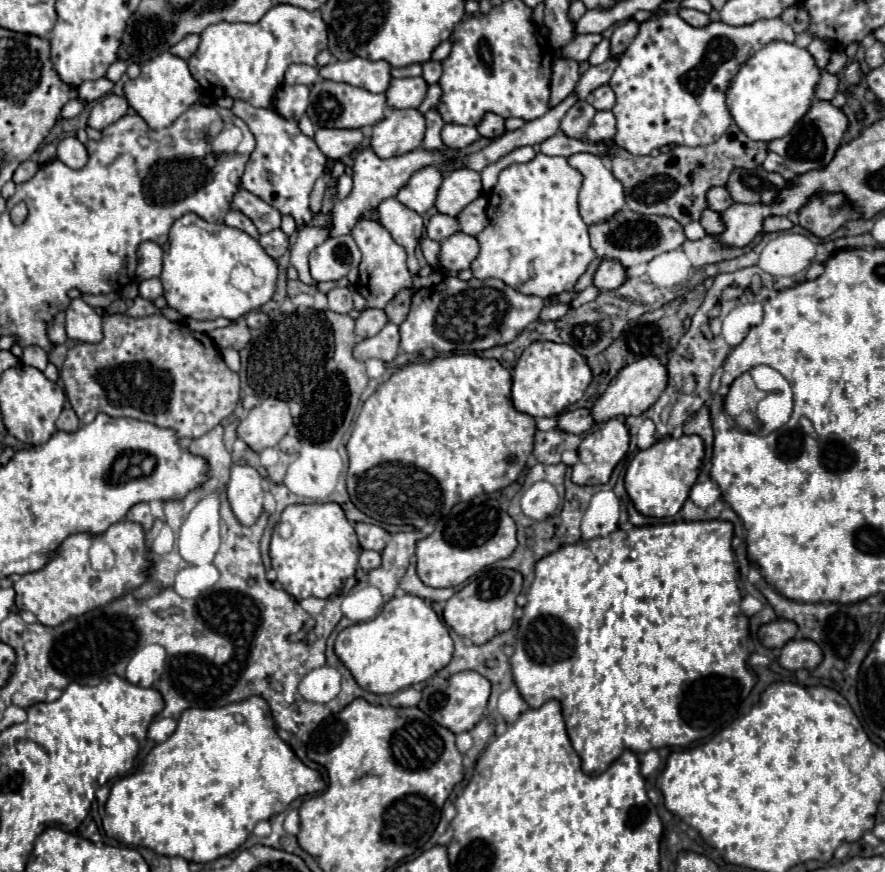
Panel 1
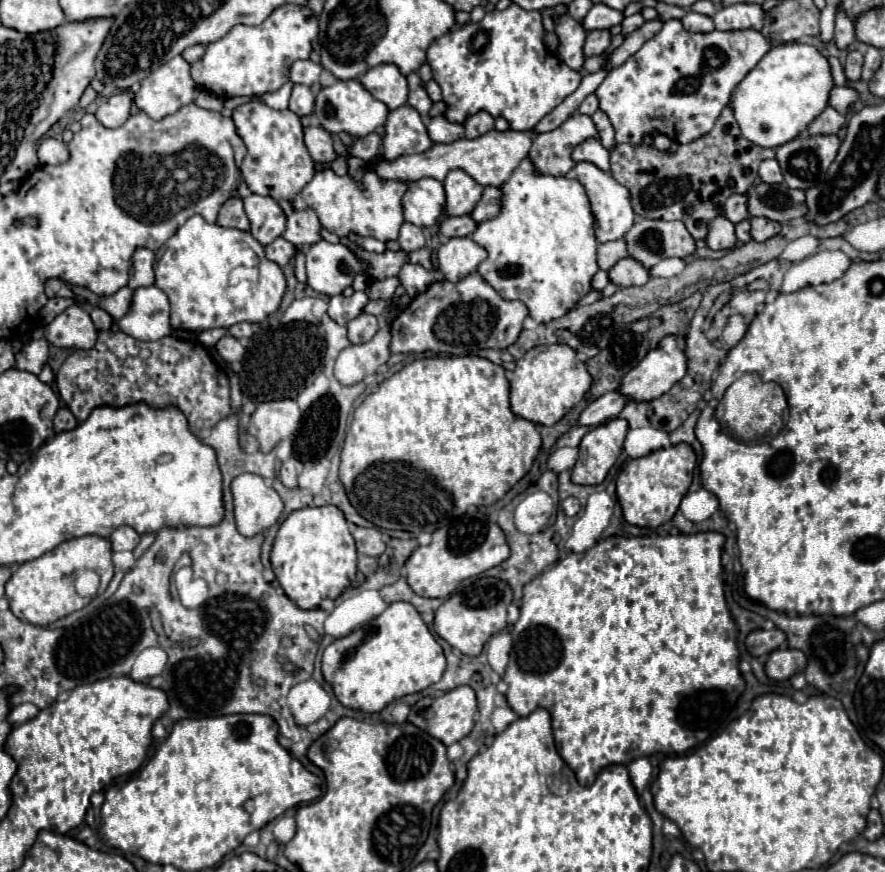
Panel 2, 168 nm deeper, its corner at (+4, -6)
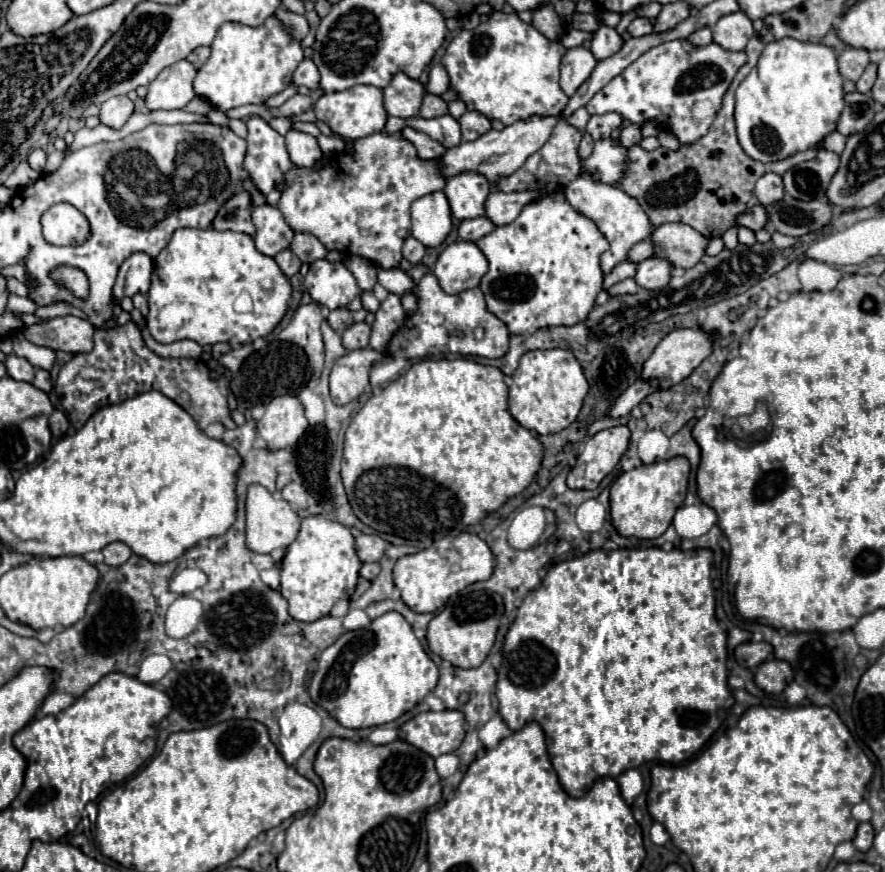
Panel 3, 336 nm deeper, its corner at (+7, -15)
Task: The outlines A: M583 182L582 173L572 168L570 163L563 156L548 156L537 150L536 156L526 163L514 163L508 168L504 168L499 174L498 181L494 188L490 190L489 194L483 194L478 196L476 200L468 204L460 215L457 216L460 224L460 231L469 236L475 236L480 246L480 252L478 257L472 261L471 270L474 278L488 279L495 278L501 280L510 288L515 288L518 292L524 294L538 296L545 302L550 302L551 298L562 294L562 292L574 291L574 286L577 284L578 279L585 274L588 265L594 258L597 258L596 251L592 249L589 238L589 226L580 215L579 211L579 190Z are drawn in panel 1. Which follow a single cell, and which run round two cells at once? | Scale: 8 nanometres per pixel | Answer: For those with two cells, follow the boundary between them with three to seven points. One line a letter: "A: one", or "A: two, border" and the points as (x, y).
A: two, border (488, 194), (488, 205), (486, 208), (488, 223), (475, 236)

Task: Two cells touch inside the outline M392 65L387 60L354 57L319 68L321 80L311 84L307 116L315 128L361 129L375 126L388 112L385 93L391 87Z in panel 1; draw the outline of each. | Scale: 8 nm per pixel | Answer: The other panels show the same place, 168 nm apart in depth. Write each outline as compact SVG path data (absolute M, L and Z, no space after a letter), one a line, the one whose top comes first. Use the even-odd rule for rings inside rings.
M354 57L346 61L335 61L319 68L322 80L344 82L369 90L373 93L386 93L391 87L392 65L387 60L370 60Z
M320 80L311 84L307 116L315 128L361 129L375 126L388 112L385 93L373 93L344 82Z

